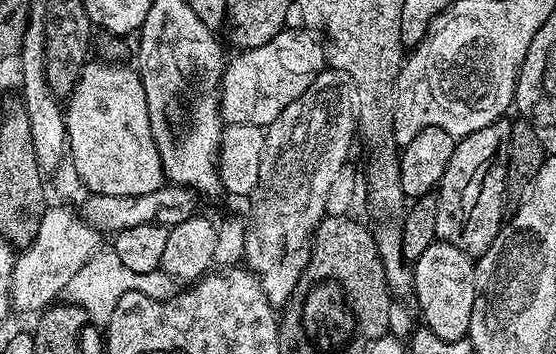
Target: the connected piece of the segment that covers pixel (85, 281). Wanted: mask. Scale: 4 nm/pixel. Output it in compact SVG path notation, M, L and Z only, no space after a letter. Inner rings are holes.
M99 251L92 259L88 259L88 263L84 263L84 267L80 267L80 271L76 271L76 275L72 275L64 297L69 304L82 308L93 324L95 321L98 327L104 327L112 319L112 311L116 307L120 295L124 295L128 291L140 291L149 297L165 299L171 296L175 289L175 282L166 273L128 271L128 267L124 267L124 263L120 263L120 259L113 251L106 251L106 253Z

